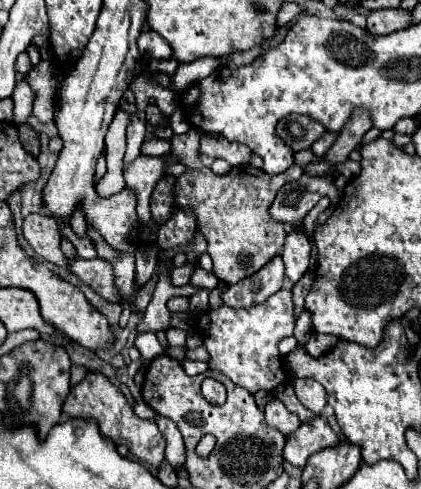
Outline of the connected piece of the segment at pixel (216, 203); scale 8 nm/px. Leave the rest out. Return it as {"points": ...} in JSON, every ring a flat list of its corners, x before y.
{"points":[[192,127,188,133,174,135,170,139,170,153,186,167,186,171,174,181,174,209,192,211,196,215,198,231,204,235,208,243,208,255,214,261,214,275,226,285,238,283,240,279,260,271,280,253,286,231,280,221,270,217,268,209,278,189,302,175,302,167,294,163,280,175,268,175,252,165,238,165,226,175,216,175,200,161,198,135,200,131]]}

